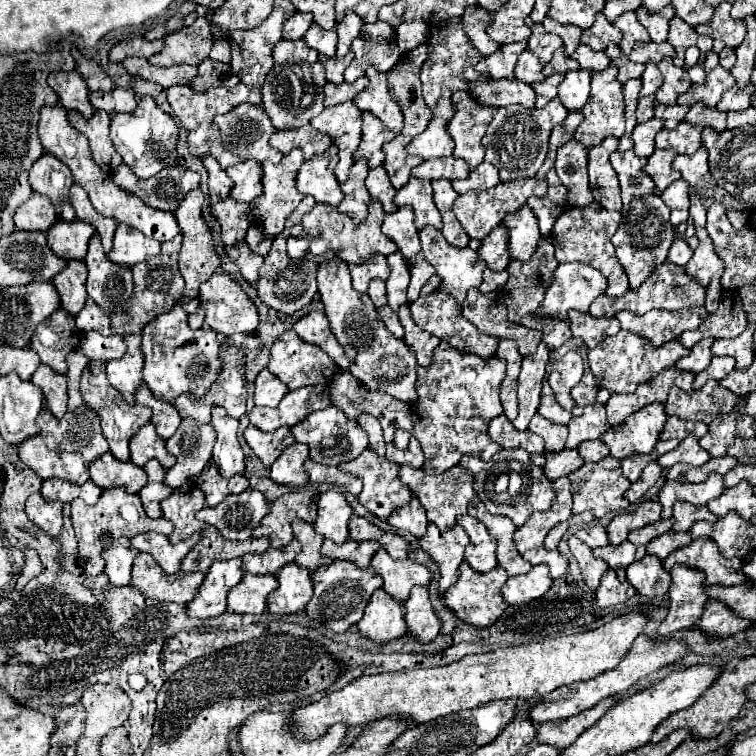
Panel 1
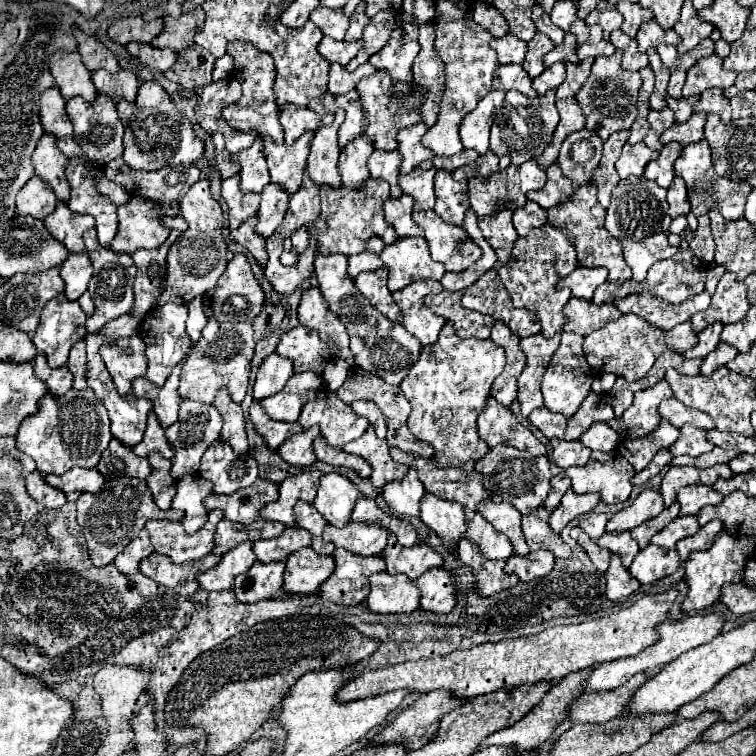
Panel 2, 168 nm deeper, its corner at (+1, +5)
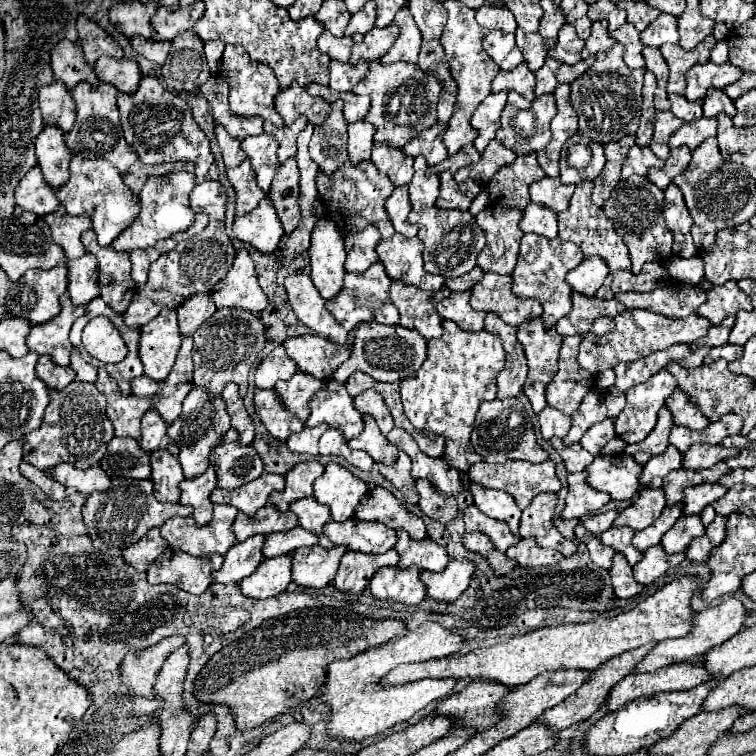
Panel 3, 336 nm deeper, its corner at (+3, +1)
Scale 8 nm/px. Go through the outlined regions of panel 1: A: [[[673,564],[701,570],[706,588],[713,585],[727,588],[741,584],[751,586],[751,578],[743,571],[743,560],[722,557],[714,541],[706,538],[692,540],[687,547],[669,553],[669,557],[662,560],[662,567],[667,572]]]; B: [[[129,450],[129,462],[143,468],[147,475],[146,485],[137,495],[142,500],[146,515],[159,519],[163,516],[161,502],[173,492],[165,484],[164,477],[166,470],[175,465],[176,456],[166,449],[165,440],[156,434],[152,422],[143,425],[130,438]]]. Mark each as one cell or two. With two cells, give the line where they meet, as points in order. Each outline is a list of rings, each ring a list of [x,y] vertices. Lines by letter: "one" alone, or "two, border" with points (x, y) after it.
A: one
B: two, border (143, 467), (148, 460), (154, 458), (165, 470)

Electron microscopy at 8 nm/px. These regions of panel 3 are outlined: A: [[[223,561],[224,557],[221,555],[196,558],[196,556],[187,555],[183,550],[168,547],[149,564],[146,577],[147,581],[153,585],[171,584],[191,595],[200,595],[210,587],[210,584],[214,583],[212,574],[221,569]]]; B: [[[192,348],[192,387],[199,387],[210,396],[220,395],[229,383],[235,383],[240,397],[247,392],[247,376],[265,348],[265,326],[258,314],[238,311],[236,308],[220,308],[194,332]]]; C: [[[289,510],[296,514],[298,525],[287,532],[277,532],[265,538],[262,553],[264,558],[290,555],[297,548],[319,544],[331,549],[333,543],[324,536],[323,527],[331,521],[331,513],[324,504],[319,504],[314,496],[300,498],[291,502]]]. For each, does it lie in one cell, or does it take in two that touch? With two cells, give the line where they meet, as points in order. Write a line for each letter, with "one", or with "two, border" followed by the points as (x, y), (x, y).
A: one
B: one
C: two, border (298, 524), (300, 527), (312, 531), (318, 543)

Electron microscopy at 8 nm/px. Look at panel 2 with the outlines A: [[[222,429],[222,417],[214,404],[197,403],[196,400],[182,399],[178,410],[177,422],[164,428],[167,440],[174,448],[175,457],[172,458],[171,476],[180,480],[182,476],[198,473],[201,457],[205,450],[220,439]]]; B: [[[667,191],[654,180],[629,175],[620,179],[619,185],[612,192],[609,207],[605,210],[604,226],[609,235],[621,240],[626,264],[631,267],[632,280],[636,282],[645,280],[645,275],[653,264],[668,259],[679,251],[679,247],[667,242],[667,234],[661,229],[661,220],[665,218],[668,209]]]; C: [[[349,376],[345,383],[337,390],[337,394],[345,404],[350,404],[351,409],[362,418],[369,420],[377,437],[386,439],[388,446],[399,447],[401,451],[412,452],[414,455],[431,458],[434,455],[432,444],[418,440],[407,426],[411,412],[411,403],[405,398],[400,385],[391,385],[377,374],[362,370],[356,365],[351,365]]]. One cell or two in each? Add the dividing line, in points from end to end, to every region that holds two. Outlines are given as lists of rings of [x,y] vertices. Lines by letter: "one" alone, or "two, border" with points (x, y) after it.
A: one
B: one
C: two, border (350, 404), (360, 398), (370, 399), (384, 415), (387, 428), (386, 438)

